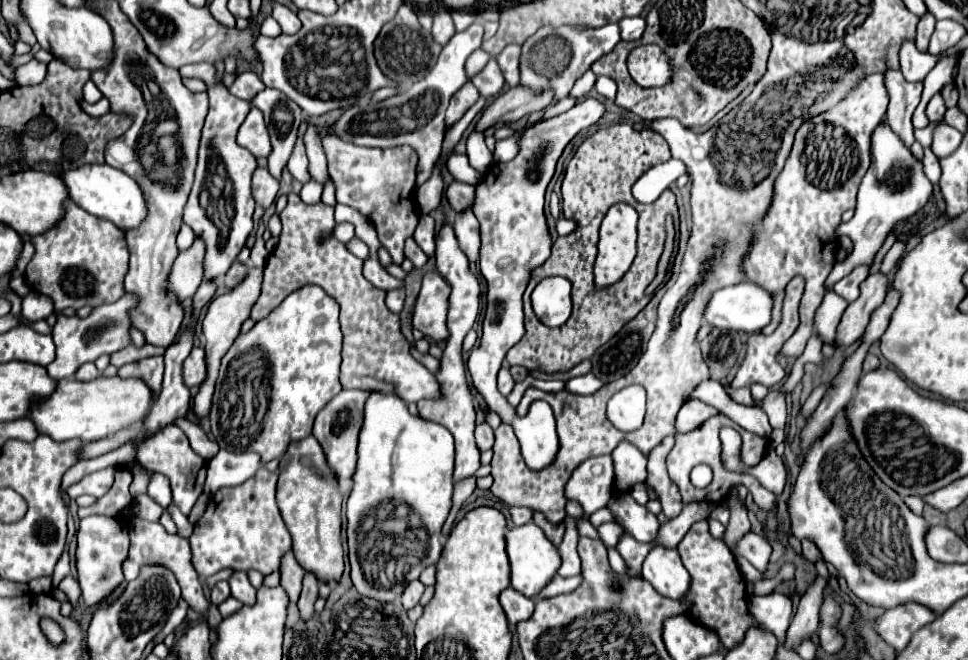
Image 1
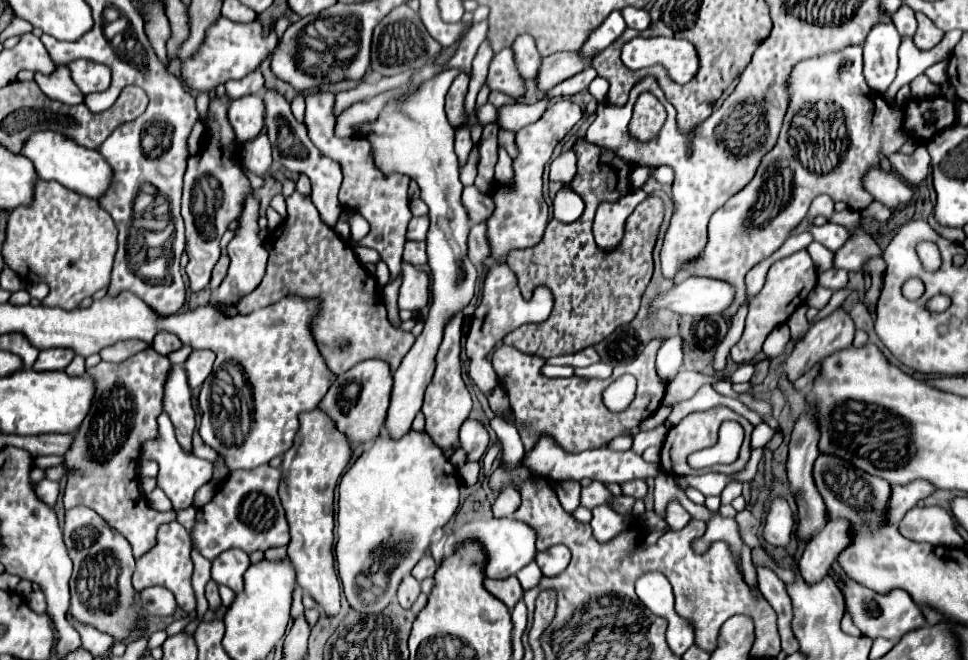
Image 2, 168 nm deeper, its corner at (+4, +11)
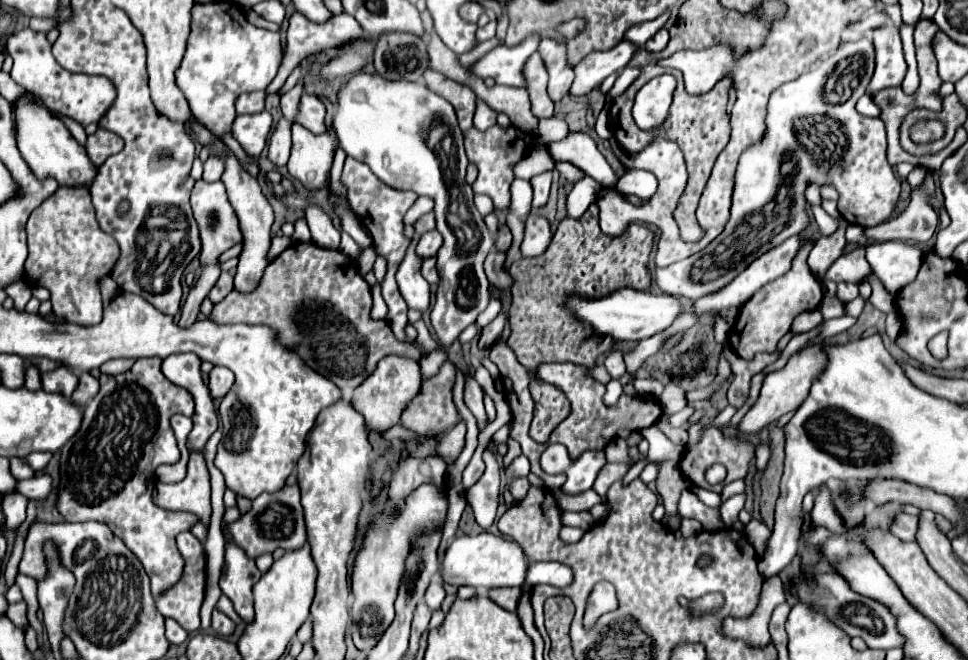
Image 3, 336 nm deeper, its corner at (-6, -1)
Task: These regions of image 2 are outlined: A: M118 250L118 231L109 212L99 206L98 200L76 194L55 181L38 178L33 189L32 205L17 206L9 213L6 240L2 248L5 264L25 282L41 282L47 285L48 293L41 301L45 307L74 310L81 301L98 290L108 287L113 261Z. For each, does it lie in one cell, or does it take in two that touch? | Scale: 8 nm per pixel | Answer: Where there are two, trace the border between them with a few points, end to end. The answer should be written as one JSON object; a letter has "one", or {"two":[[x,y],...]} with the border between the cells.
{"A":"one"}

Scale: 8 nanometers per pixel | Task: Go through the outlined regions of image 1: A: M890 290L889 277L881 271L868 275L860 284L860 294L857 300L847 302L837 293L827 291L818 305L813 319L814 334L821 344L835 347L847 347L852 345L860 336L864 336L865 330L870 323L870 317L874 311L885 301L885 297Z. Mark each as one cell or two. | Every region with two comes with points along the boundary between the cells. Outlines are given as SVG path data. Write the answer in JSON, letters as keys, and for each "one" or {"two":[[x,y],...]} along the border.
{"A":{"two":[[850,302],[844,309],[836,327],[835,346]]}}

